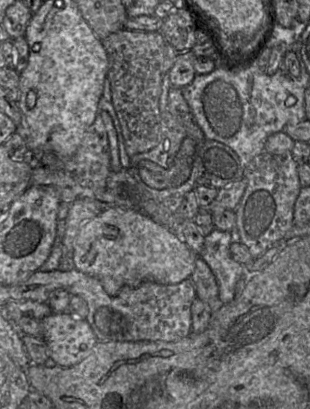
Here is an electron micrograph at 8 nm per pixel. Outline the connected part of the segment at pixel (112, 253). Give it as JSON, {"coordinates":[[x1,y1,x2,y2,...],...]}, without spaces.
{"coordinates":[[110,208,86,222,74,241,73,261,75,269,99,279,104,290,115,296,124,286,134,287,145,281,160,284,178,284,191,277,198,258,176,234,155,223,149,217,129,208]]}

